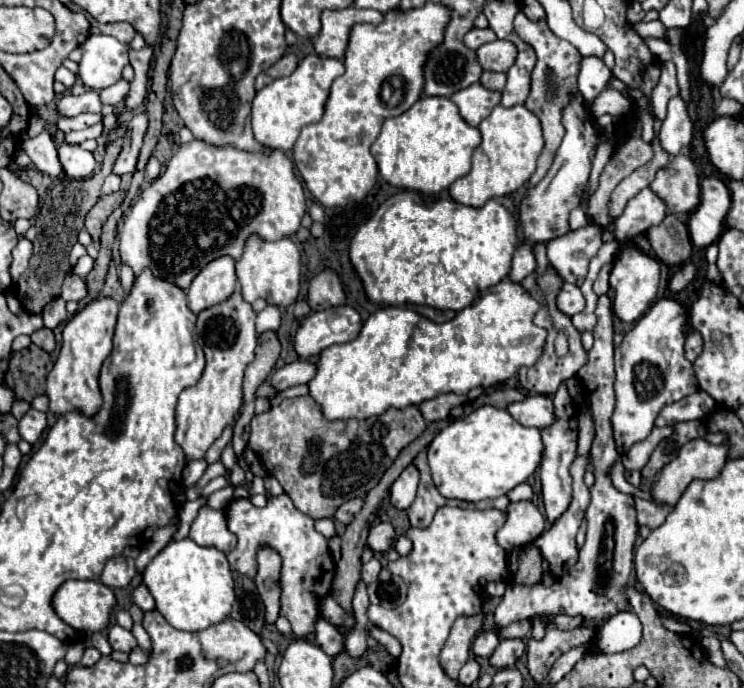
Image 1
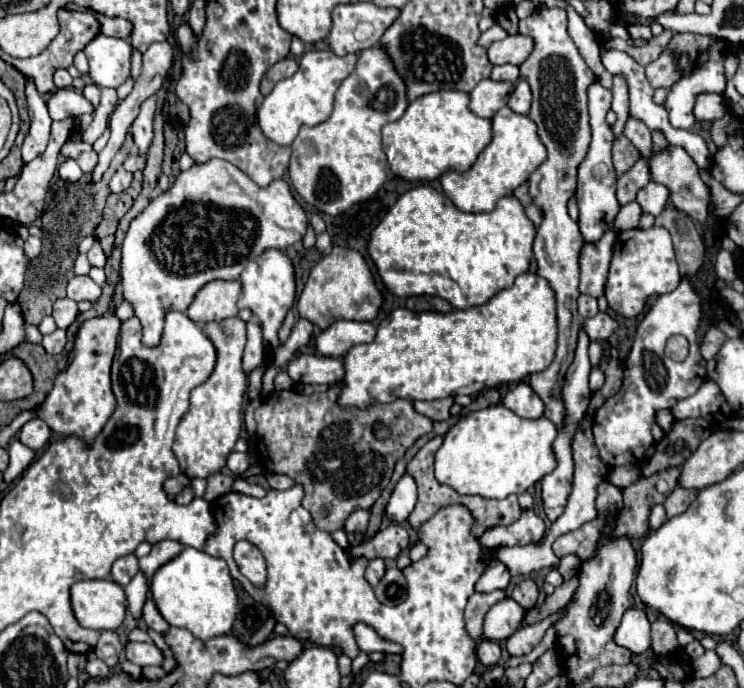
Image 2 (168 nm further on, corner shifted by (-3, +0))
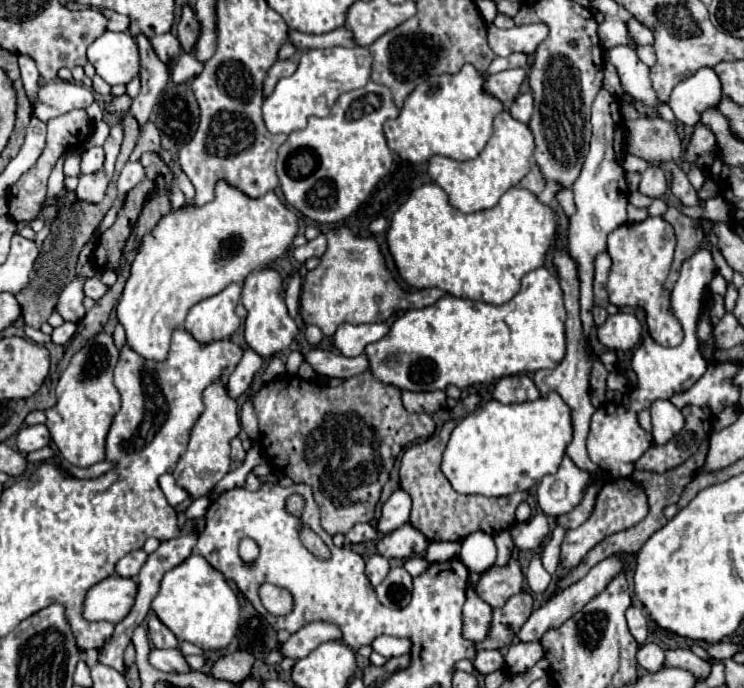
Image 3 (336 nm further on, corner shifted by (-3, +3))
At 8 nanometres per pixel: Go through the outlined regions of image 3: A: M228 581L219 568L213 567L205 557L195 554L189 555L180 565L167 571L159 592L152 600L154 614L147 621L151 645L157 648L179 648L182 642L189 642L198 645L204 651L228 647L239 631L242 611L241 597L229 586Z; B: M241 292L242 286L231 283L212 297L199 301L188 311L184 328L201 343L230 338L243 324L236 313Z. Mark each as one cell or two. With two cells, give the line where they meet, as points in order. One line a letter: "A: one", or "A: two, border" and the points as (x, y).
A: two, border (154, 614), (168, 628), (180, 643)
B: one

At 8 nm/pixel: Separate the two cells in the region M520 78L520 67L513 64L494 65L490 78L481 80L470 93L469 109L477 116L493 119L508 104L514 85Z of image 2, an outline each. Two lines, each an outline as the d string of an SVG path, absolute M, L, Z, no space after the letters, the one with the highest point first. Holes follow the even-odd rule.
M513 64L494 65L493 71L490 74L491 80L495 81L518 81L520 78L520 67Z
M491 77L481 80L470 93L469 109L477 116L493 119L495 113L508 104L514 85L514 82L495 81Z

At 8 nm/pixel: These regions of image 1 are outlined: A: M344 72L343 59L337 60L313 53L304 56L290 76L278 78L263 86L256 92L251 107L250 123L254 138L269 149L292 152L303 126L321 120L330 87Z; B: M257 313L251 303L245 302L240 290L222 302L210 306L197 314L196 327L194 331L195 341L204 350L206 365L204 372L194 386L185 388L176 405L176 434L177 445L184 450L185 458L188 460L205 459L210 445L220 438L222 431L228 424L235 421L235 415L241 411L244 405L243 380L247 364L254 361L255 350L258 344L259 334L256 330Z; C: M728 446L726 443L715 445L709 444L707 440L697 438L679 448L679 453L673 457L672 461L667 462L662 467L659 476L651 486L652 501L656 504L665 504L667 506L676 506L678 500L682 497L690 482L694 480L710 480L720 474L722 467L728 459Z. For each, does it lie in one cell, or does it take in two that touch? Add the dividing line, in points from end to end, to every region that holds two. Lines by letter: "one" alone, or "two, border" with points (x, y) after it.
A: one
B: one
C: one

